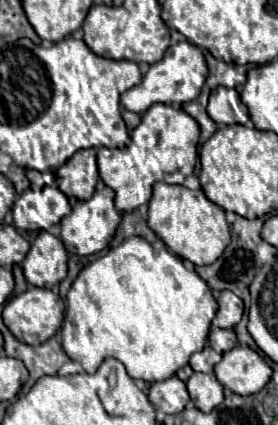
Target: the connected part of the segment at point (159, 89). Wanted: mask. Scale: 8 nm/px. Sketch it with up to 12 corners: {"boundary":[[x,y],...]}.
{"boundary":[[172,44],[120,102],[152,104],[194,100],[208,76],[202,50]]}

